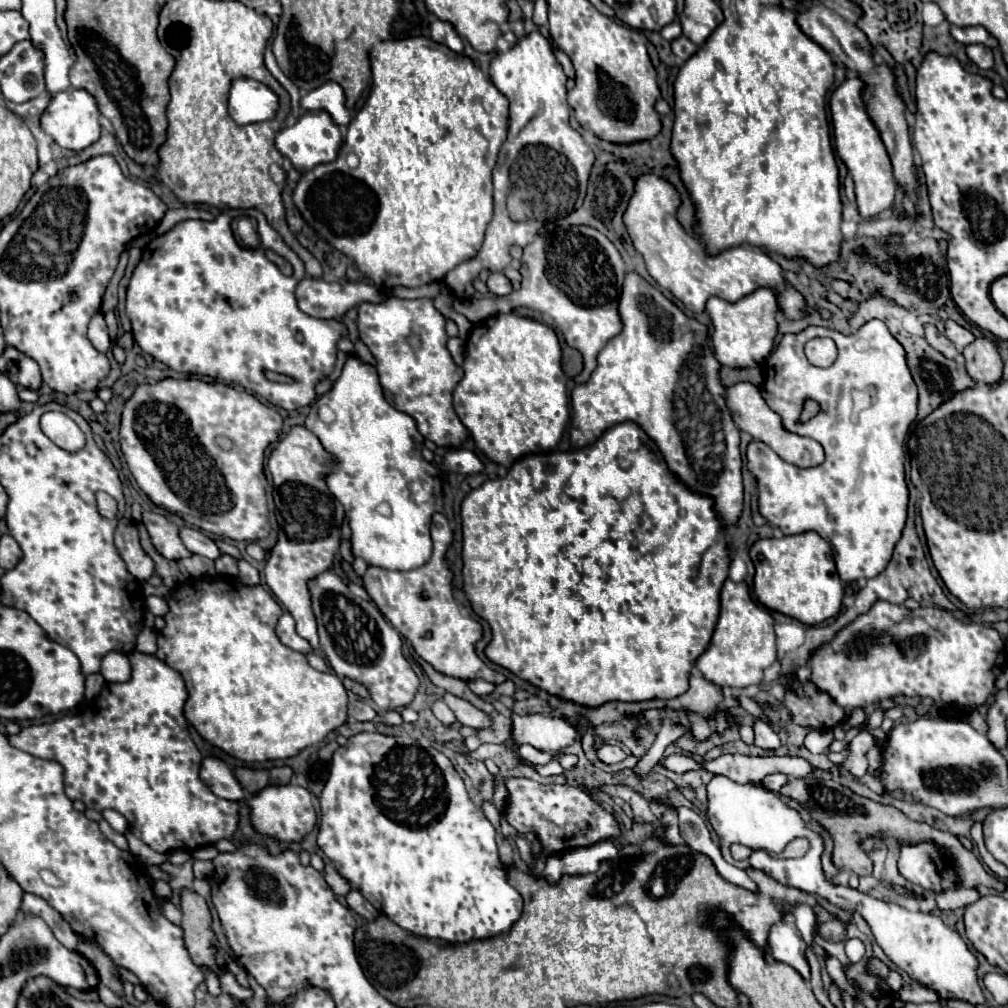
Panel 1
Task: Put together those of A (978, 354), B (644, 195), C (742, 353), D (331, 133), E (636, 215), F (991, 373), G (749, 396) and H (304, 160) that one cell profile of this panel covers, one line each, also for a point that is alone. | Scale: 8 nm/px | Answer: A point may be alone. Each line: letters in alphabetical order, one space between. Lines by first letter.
A F
B E
C
D H
G

